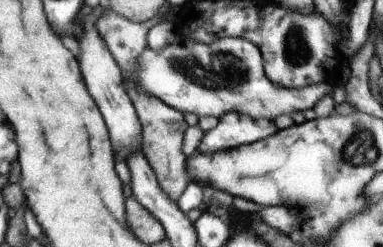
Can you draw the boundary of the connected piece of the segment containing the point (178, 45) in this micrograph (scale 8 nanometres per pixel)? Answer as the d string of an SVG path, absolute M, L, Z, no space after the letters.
M176 37L175 42L168 42L159 50L146 49L139 57L139 68L135 73L137 85L150 95L161 99L166 105L184 113L196 116L212 115L221 118L230 112L240 112L254 119L276 119L280 115L290 115L294 111L312 109L325 95L332 94L331 87L326 83L316 84L307 88L287 88L273 82L268 76L264 65L264 56L260 49L248 39L220 39L211 44L194 41L191 38Z

